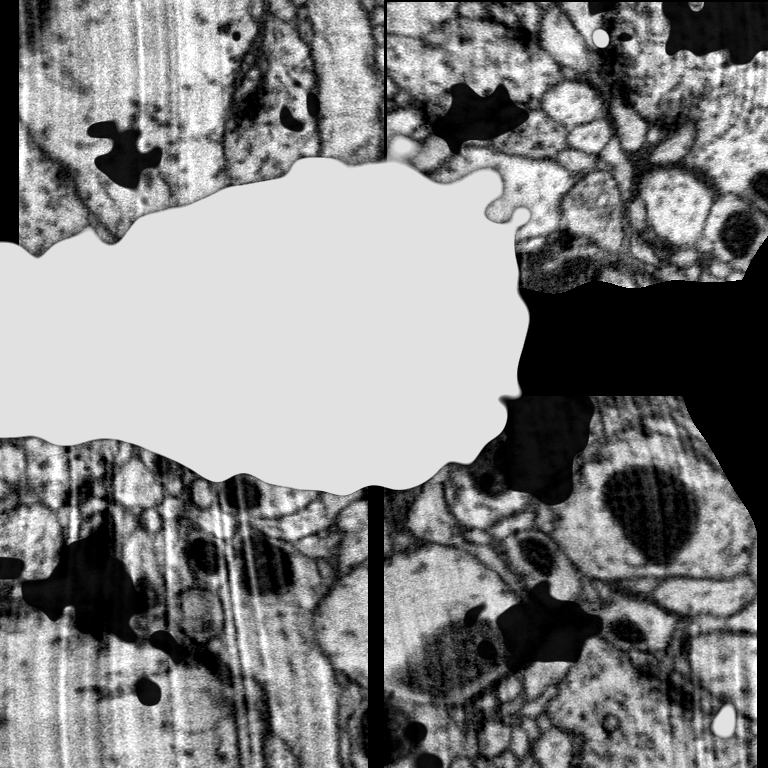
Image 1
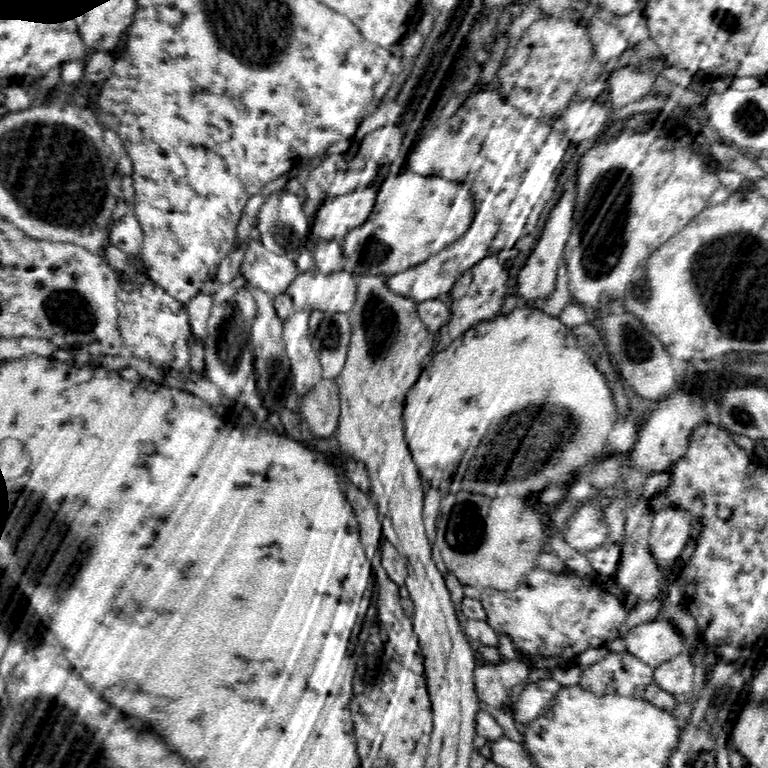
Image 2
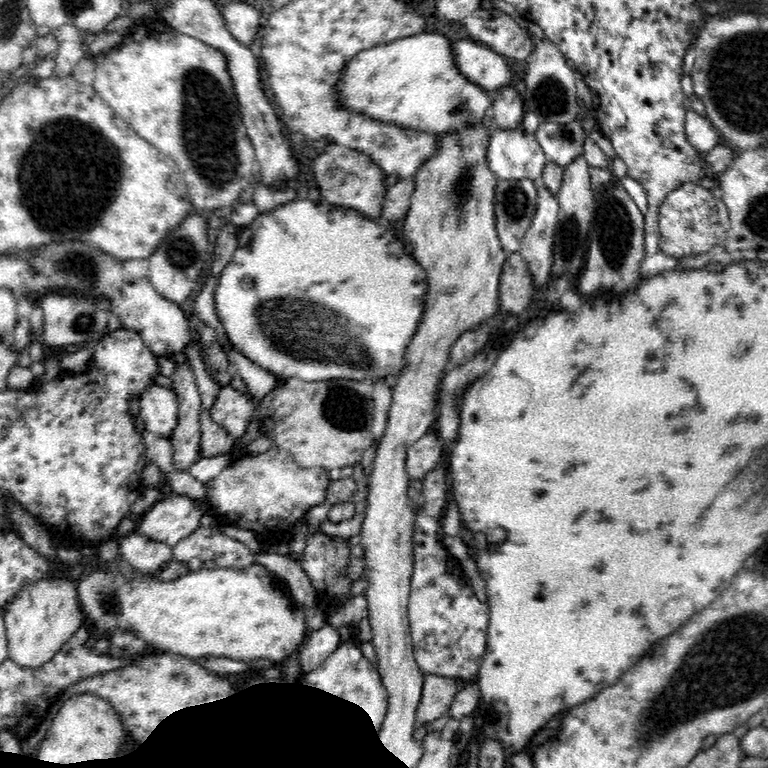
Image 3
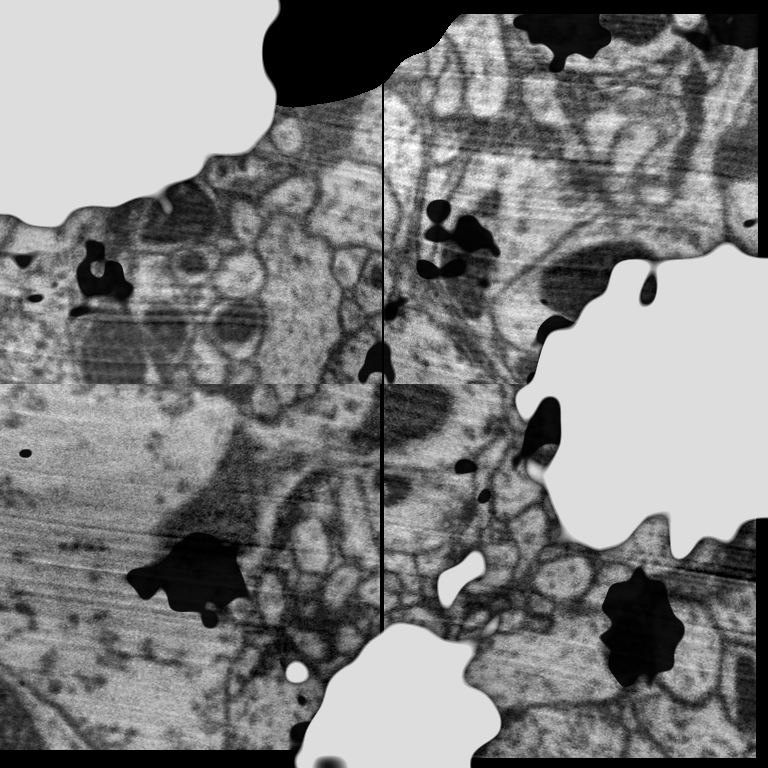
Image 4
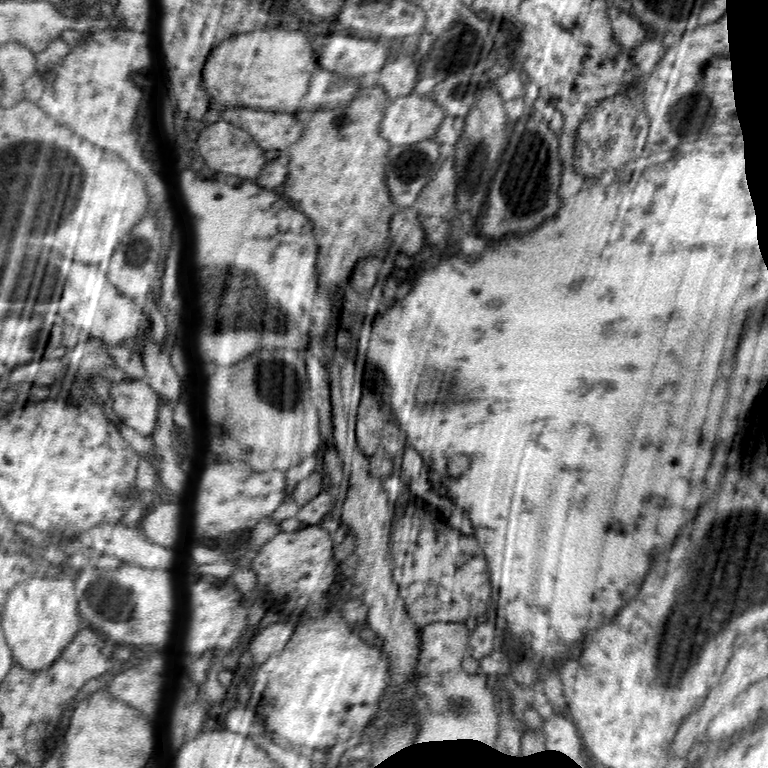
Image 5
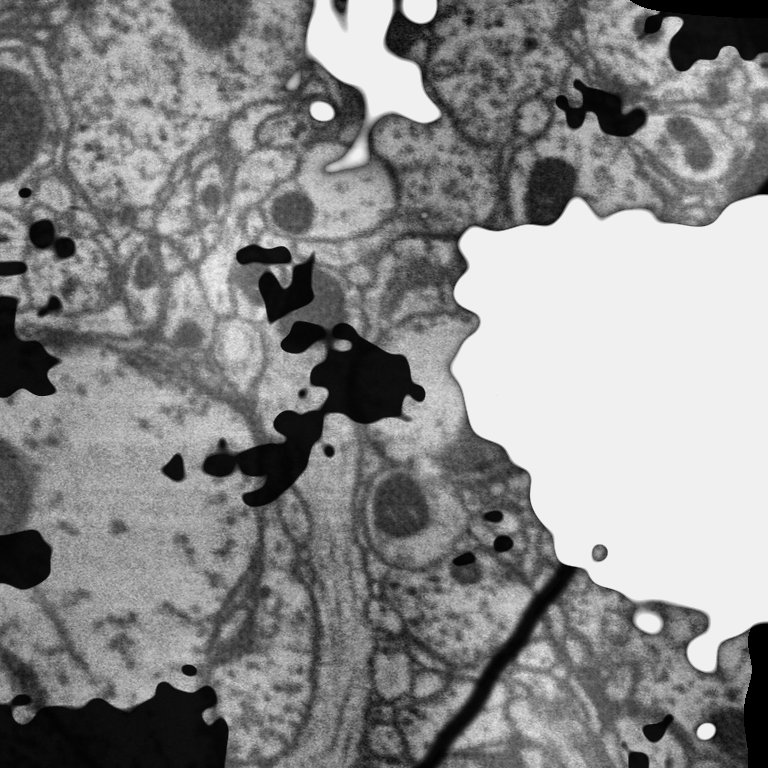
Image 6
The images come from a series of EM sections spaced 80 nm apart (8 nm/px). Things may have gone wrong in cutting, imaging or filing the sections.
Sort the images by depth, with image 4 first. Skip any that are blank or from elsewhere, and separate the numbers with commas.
4, 5, 3, 2, 1, 6

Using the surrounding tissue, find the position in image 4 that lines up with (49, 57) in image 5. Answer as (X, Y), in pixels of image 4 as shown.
(590, 160)

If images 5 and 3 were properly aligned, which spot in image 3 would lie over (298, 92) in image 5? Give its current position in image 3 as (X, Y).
(425, 101)

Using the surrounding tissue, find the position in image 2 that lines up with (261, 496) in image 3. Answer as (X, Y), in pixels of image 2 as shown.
(556, 620)

